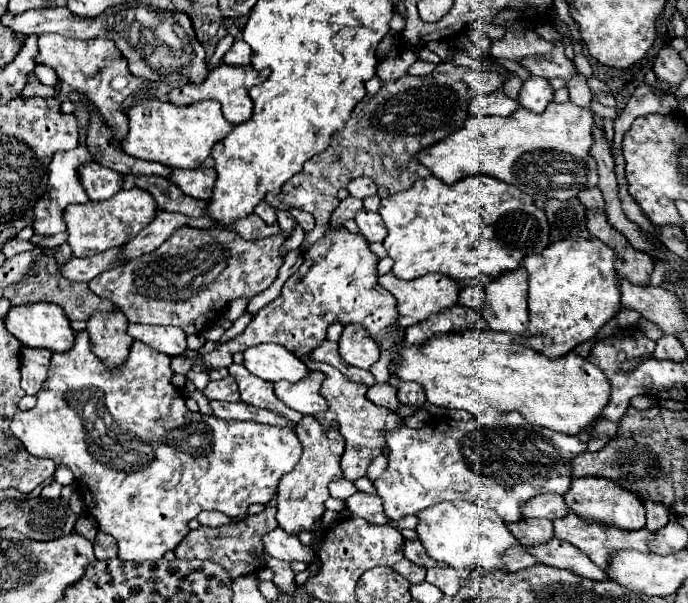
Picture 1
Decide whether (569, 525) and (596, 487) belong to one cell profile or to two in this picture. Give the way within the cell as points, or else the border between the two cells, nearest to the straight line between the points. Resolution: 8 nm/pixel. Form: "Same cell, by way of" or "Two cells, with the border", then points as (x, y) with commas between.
Two cells, with the border (569, 511), (572, 511), (573, 513), (580, 515), (582, 518), (587, 519), (587, 521), (596, 521), (601, 523), (601, 525), (614, 525), (617, 527)

